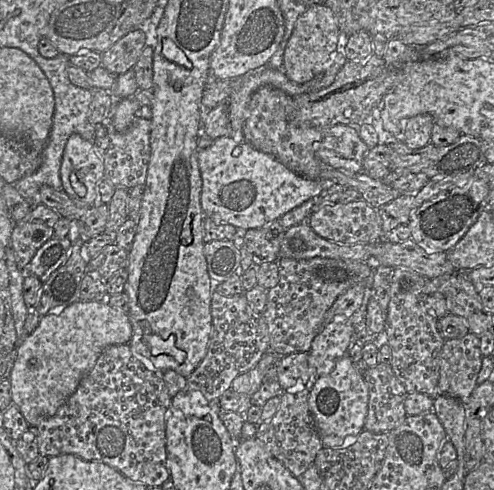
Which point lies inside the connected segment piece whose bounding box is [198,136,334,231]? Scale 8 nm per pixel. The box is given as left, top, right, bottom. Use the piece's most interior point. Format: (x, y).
(242, 186)

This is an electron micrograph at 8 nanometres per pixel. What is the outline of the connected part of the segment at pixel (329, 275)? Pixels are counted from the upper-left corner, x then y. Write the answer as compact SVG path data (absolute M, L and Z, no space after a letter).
M314 257L278 260L279 282L268 290L267 304L262 317L267 325L270 351L278 357L311 349L314 338L324 326L324 318L336 299L353 286L364 282L375 266L368 261L348 261Z

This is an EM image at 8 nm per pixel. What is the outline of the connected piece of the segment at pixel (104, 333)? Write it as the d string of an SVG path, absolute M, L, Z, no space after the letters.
M77 301L61 309L52 309L41 316L37 328L26 335L19 344L17 358L10 374L12 404L16 405L30 427L38 427L44 420L54 416L59 408L77 391L82 379L94 368L103 351L112 345L129 344L133 335L133 328L129 316L119 308L110 306L107 301Z

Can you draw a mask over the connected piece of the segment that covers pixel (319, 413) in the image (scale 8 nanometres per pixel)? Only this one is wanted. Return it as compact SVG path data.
M347 353L327 375L317 378L310 388L309 408L320 434L323 447L341 448L364 430L369 407L369 392L364 376L353 365Z

